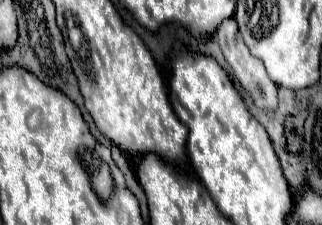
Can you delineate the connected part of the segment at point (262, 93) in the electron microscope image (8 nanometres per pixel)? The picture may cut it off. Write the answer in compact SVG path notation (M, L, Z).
M226 19L216 31L220 49L228 65L234 69L234 75L240 81L240 85L252 95L252 101L256 103L256 107L274 109L278 87L268 77L260 59L252 57L244 43L238 43L238 35L240 31L234 19Z

